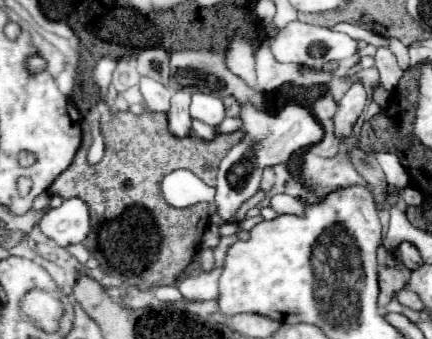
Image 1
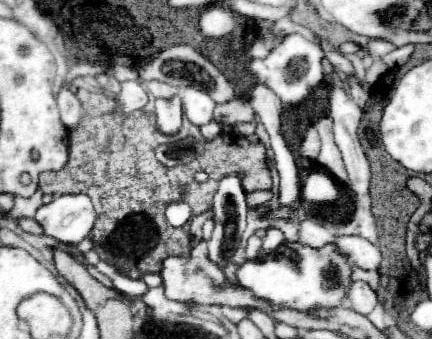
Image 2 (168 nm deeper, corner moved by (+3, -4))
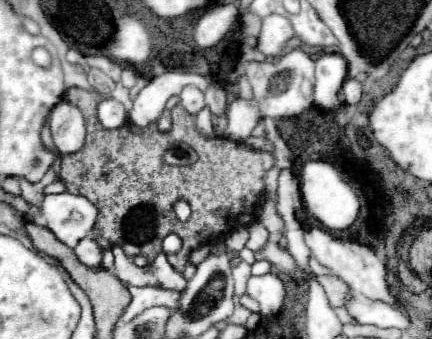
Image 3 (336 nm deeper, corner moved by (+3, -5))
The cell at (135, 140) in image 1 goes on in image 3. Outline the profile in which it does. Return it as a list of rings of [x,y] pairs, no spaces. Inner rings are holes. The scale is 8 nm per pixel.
[[[72,87],[66,91],[66,101],[84,113],[86,143],[78,153],[62,157],[60,179],[70,193],[82,195],[98,205],[102,247],[118,243],[128,255],[144,255],[148,261],[154,261],[156,255],[162,253],[162,239],[174,231],[184,241],[184,247],[168,255],[168,263],[182,273],[188,255],[196,247],[224,239],[224,235],[238,225],[236,219],[240,215],[258,215],[266,189],[264,175],[274,167],[270,153],[252,151],[226,137],[204,137],[196,131],[196,117],[180,105],[172,109],[172,129],[162,133],[156,129],[156,123],[144,129],[132,123],[112,131],[102,129],[96,117],[96,105],[100,103],[96,91]],[[180,143],[190,145],[198,153],[194,165],[174,167],[164,161],[164,153]],[[180,199],[188,201],[192,209],[188,221],[180,221],[172,211]],[[222,209],[228,211],[228,217],[220,215]]]

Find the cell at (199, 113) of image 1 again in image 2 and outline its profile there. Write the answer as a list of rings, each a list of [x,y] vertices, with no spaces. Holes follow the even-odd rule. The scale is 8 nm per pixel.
[[[186,88],[182,102],[184,102],[184,114],[192,124],[204,126],[214,120],[216,104],[206,92],[200,92],[196,88]]]

